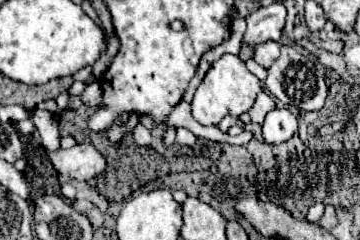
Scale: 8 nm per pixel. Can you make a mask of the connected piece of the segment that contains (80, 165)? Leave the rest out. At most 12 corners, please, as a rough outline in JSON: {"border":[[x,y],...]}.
{"border":[[91,143],[59,149],[51,163],[59,175],[97,179],[105,155]]}

